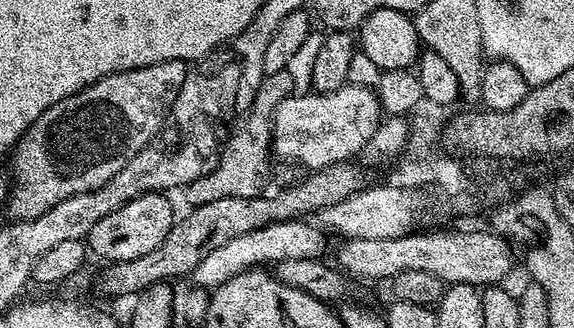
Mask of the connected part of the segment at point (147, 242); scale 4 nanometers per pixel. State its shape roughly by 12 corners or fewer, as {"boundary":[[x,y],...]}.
{"boundary":[[145,192],[86,236],[102,262],[144,258],[176,219],[169,195]]}

